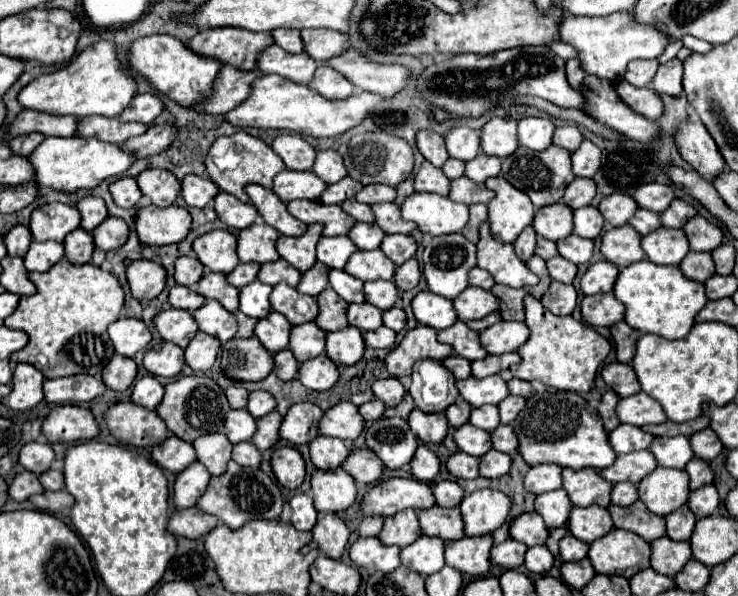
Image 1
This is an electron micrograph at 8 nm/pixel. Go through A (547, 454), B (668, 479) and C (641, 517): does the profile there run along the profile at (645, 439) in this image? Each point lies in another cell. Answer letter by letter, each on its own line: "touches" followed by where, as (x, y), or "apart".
A: touches (610, 445)
B: apart
C: apart

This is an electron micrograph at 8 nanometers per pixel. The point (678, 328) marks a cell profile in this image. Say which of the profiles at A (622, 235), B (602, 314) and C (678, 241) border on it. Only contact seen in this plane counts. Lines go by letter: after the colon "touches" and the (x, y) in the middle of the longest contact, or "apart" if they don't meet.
A: touches (632, 263)
B: touches (621, 302)
C: touches (661, 264)

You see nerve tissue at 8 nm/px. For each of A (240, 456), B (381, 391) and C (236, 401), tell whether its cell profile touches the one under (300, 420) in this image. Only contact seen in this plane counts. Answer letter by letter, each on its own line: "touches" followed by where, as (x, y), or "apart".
A: apart
B: apart
C: apart

